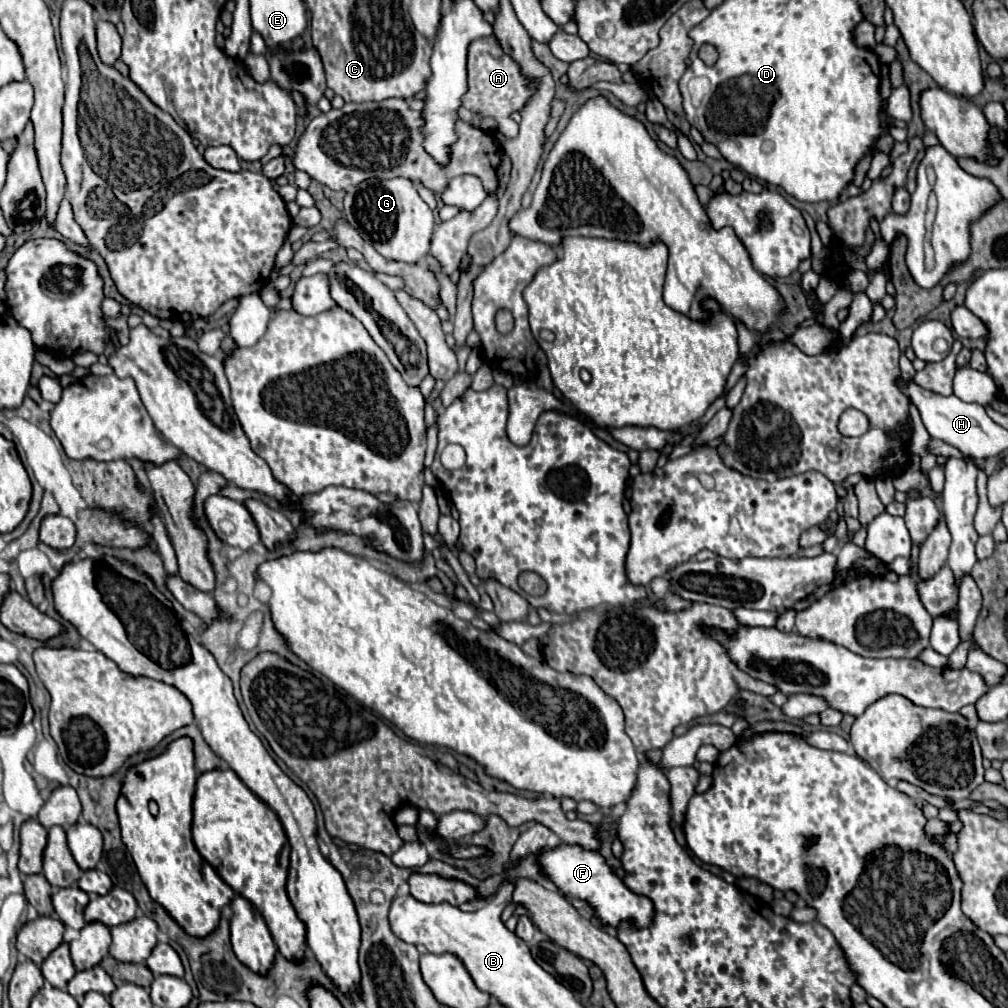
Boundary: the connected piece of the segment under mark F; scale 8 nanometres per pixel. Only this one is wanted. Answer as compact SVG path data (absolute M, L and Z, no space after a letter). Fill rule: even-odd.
M561 842L559 846L545 846L537 854L537 866L539 872L545 878L549 878L565 898L585 900L603 928L617 930L623 922L631 922L633 928L641 930L653 924L655 906L651 898L631 892L623 882L623 878L617 876L615 868L609 866L607 860L597 850L585 850L579 844L565 844L565 842Z

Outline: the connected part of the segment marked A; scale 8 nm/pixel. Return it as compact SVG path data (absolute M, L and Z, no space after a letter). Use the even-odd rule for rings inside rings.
M483 36L471 42L469 58L467 58L467 82L469 90L463 96L463 106L481 118L491 116L497 120L499 130L505 138L515 138L519 132L517 122L511 118L513 112L521 112L523 106L531 100L535 90L529 86L531 78L521 72L521 66L501 48L495 36Z

